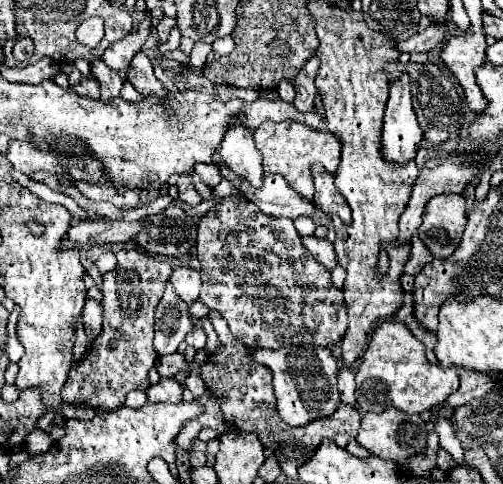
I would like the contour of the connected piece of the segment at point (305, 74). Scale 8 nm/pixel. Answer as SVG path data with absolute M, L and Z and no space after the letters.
M311 57L305 67L301 69L301 73L295 79L295 91L297 97L293 101L293 105L301 111L301 113L309 113L315 109L315 97L317 97L317 89L315 89L315 77L317 77L317 67L319 67L319 59Z

